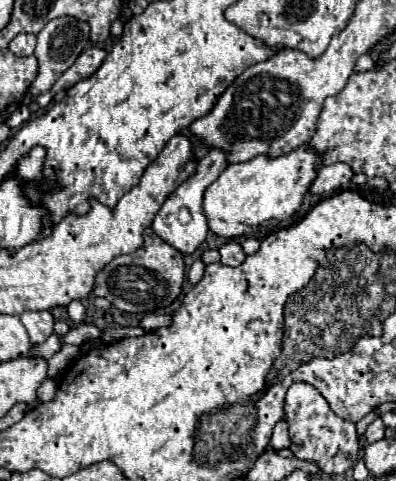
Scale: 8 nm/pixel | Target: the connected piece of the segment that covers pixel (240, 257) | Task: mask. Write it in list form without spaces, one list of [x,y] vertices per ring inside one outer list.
[[[228,242],[228,244],[224,244],[222,248],[220,248],[220,262],[224,262],[226,266],[240,266],[242,262],[244,262],[244,258],[246,258],[246,254],[244,254],[244,250],[242,250],[242,246],[238,244],[238,242]]]

